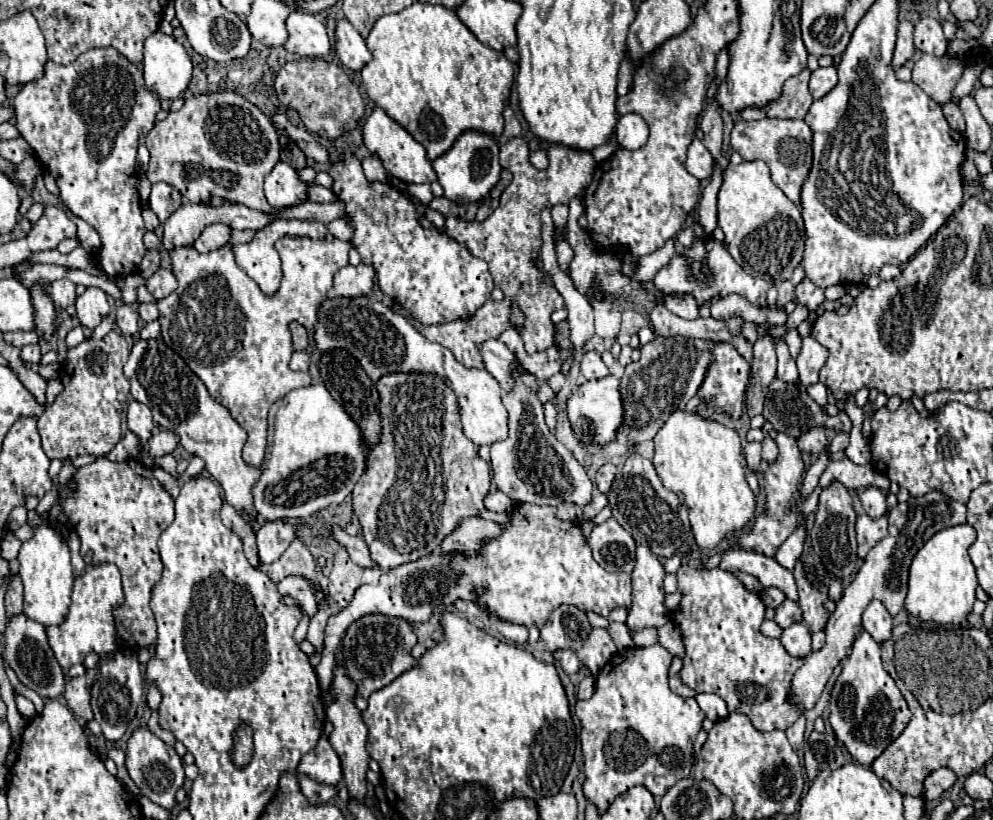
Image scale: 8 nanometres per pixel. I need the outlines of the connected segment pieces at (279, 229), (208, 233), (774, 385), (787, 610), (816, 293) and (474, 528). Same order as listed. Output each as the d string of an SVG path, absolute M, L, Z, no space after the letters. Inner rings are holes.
M275 220L271 222L269 226L257 230L257 238L249 244L241 244L241 246L235 246L235 260L239 264L241 270L245 270L261 288L261 292L265 296L273 296L277 294L279 290L279 284L281 284L281 270L271 270L271 248L273 248L273 242L277 242L279 238L283 236L289 236L289 238L313 238L313 240L319 240L327 234L327 224L323 222L313 222L313 220Z
M217 222L205 226L205 230L199 234L199 238L191 244L197 252L209 252L215 248L221 248L229 240L229 226Z
M775 378L769 384L769 390L767 390L767 396L765 396L763 418L773 424L775 432L789 434L791 438L799 438L801 434L805 434L805 430L811 430L815 426L835 428L837 432L849 432L851 430L851 420L849 420L849 416L843 410L837 416L829 416L817 402L813 402L813 398L807 398L803 394L803 400L801 400L797 386L791 386L791 394L787 394L787 384L783 380L779 380L779 378Z
M785 600L785 602L777 608L775 622L777 622L781 628L789 628L789 626L791 626L791 624L795 624L795 622L803 622L799 604L797 604L797 602L793 602L793 600Z
M805 278L797 288L795 288L795 296L799 300L799 304L805 304L807 308L813 308L817 310L819 304L825 300L823 296L823 290L819 286L815 286L811 282L811 278Z
M467 518L455 528L453 534L449 534L443 540L441 548L443 548L443 554L453 554L453 552L479 554L485 540L493 540L499 536L501 536L499 524L483 518Z

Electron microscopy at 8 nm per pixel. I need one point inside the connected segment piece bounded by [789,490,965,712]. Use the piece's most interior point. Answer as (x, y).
(884, 574)

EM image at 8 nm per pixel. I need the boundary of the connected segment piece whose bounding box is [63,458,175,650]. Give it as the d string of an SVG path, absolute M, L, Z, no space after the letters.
M99 458L89 466L81 466L75 480L77 492L63 502L63 510L79 534L81 556L91 564L113 562L123 576L125 604L113 610L117 636L123 648L129 650L151 646L157 640L157 626L149 600L163 570L157 538L175 518L173 498L155 480L153 470L139 460L109 462Z

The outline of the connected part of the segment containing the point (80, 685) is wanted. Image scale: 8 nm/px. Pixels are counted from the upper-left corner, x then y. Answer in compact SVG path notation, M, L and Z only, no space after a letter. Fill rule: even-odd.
M99 665L89 669L89 674L85 676L79 676L79 678L71 678L67 682L67 688L63 692L65 700L67 700L67 706L73 714L77 714L79 718L83 718L85 722L89 722L93 718L93 712L91 712L91 706L89 706L89 690L91 690L91 684L93 680L97 678L99 672Z

